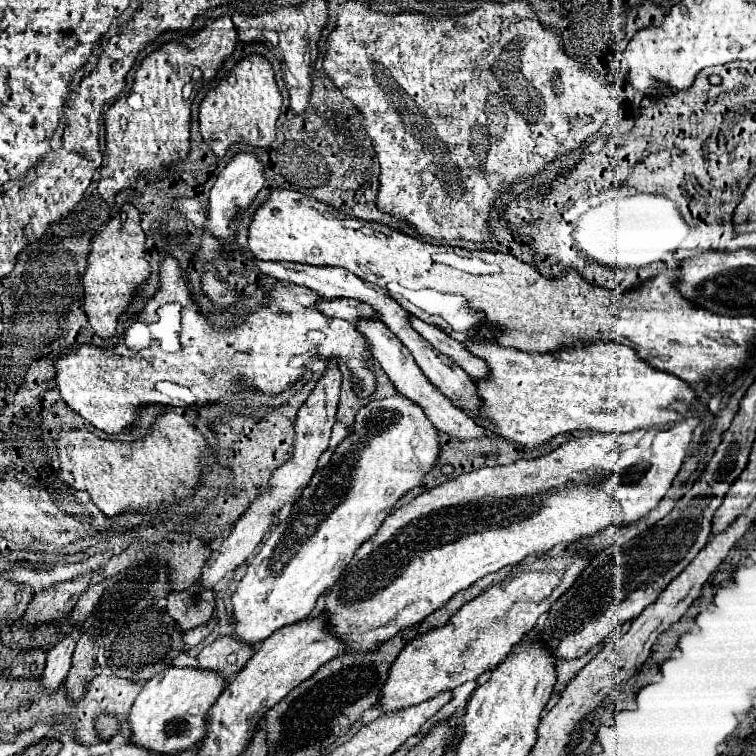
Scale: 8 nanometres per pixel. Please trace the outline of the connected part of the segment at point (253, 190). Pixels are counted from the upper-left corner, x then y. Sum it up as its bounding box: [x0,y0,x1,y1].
[207,151,265,247]

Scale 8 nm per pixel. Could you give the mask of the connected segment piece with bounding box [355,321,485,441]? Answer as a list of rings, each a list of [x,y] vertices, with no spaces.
[[[359,321],[355,323],[355,327],[365,335],[367,345],[371,349],[371,355],[379,361],[379,365],[383,367],[383,371],[389,375],[391,383],[395,385],[395,389],[399,393],[403,393],[405,397],[409,397],[411,401],[415,401],[417,405],[425,407],[425,413],[429,417],[431,423],[435,423],[435,427],[443,433],[449,433],[451,437],[457,437],[461,441],[467,439],[481,439],[485,437],[485,429],[481,429],[481,425],[473,423],[473,419],[465,413],[461,413],[437,387],[429,385],[429,381],[425,379],[425,375],[421,373],[419,365],[415,363],[413,355],[401,345],[401,341],[389,331],[389,327],[383,321]]]

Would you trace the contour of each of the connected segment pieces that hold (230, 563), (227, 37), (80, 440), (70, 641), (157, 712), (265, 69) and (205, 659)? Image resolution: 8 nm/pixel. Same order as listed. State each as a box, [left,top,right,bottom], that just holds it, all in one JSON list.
[[201,357,341,589],[99,15,237,205],[53,409,211,517],[43,631,79,693],[129,665,227,753],[199,53,281,157],[197,635,253,679]]

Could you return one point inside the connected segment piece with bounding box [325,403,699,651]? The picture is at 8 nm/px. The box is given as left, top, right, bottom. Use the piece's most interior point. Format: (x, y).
(444, 540)

